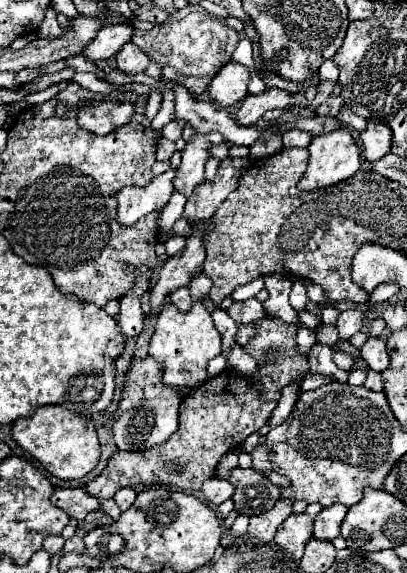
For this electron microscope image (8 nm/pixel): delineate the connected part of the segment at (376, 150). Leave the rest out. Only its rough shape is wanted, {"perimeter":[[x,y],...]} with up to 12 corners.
{"perimeter":[[371,120],[361,132],[363,154],[377,162],[391,150],[387,124]]}

